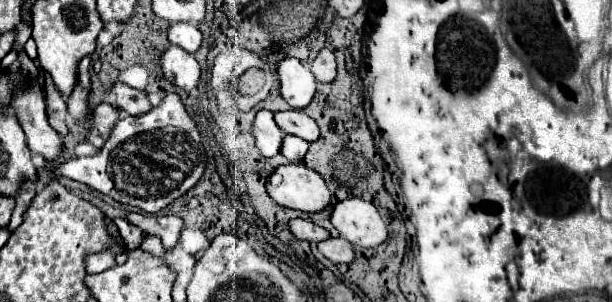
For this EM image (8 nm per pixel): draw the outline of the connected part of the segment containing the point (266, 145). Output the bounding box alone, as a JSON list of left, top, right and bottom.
[253,111,285,159]

